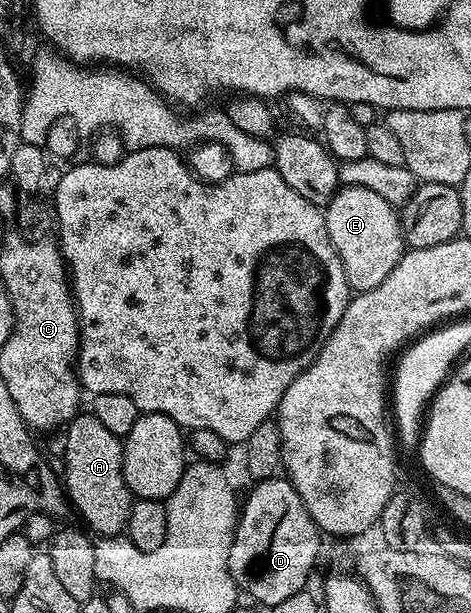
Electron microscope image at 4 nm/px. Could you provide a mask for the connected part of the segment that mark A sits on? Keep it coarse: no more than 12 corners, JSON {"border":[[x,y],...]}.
{"border":[[91,412],[64,434],[62,485],[96,536],[125,533],[124,443]]}

